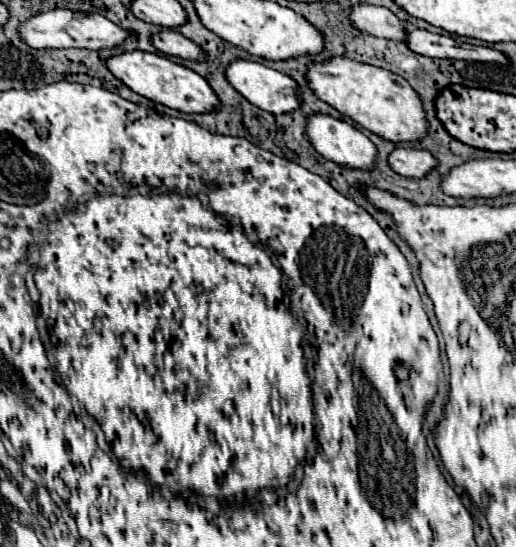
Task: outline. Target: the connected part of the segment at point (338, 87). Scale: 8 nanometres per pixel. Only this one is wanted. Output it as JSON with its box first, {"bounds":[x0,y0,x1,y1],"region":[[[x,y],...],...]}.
{"bounds":[305,56,429,142],"region":[[[337,56],[323,62],[311,62],[305,72],[305,80],[319,100],[327,102],[337,112],[349,116],[353,122],[385,140],[407,142],[427,134],[429,124],[425,120],[419,96],[407,84],[407,80],[385,68]]]}

